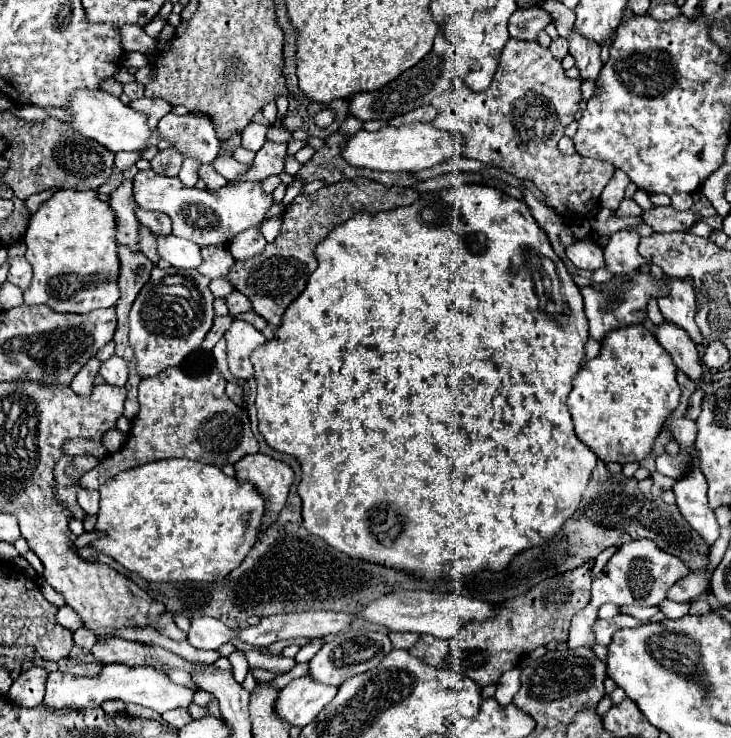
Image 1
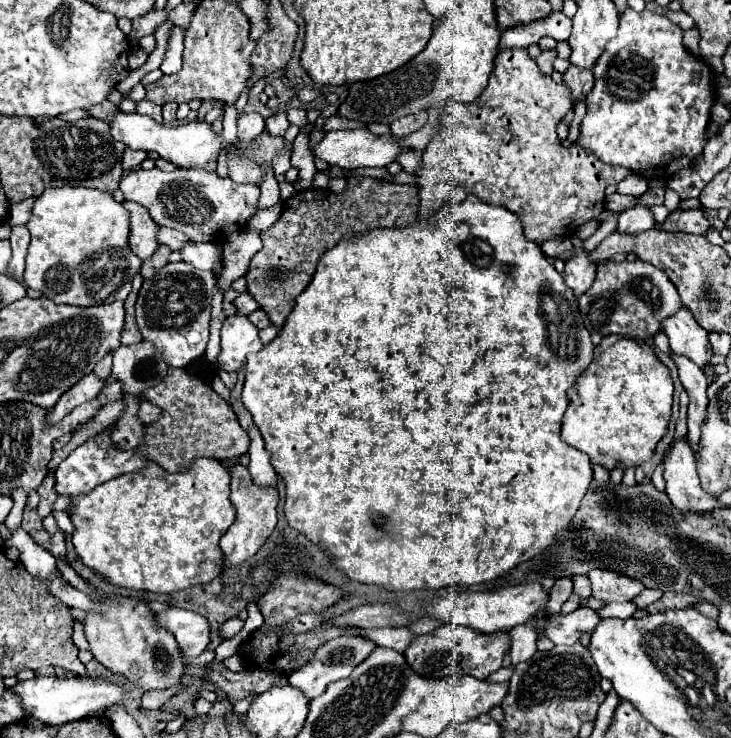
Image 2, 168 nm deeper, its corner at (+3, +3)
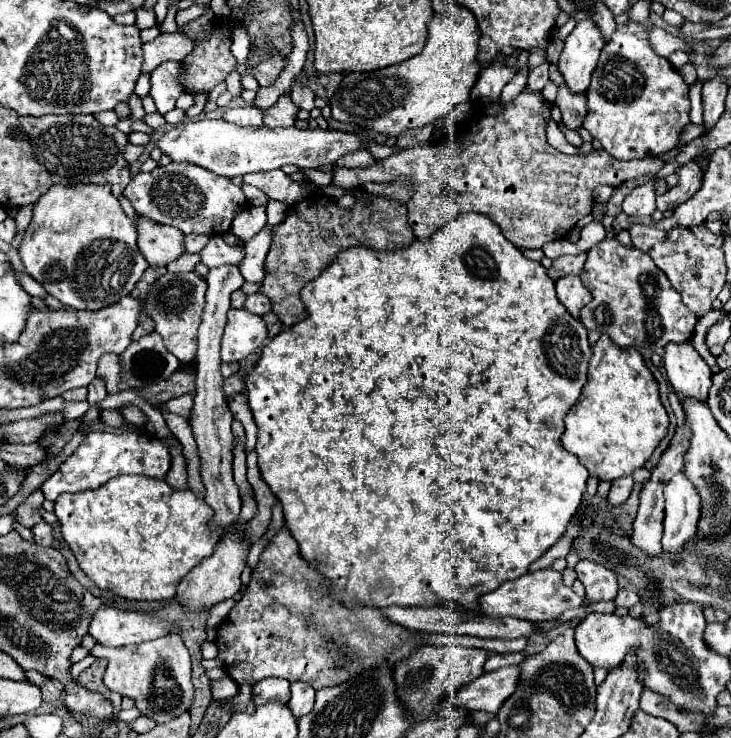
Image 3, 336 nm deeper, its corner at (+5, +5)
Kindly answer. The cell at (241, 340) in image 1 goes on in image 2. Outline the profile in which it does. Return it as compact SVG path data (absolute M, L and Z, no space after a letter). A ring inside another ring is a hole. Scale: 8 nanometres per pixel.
M230 316L222 326L220 366L226 372L236 372L246 364L246 356L262 350L258 328L246 316Z

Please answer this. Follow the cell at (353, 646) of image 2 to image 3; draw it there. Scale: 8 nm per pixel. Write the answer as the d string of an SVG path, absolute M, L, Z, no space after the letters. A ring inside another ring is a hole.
M294 682L292 684L292 698L288 702L288 708L292 710L294 718L302 718L308 714L314 706L314 688L304 682Z

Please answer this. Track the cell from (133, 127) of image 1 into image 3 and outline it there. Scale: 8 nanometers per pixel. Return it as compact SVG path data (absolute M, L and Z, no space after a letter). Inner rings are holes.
M222 118L218 120L194 120L182 122L162 134L156 140L156 146L168 154L174 162L190 162L198 164L214 174L234 178L250 172L274 170L284 164L296 164L298 168L320 168L326 164L334 164L340 156L348 152L356 152L364 148L362 138L350 132L336 130L298 130L292 128L242 128L234 126Z

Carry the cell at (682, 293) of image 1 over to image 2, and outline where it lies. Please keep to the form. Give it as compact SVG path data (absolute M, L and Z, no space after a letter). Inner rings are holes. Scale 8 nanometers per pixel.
M682 306L676 314L662 322L662 330L670 338L670 350L680 352L704 368L712 358L708 332L694 320L692 312Z

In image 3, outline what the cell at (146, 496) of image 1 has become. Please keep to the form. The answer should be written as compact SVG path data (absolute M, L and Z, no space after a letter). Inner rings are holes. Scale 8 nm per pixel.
M116 476L96 490L62 494L56 500L54 514L62 526L62 538L76 556L80 570L100 590L110 590L126 600L152 602L172 598L174 582L214 552L214 538L210 538L208 528L214 514L210 506L192 490L174 490L164 480L146 476Z

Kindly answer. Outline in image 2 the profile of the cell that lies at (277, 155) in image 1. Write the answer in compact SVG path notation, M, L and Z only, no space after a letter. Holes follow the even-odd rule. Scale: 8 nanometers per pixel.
M278 112L274 116L270 116L266 120L266 130L272 134L272 136L284 136L284 132L288 130L288 120L286 120L286 114L284 112Z

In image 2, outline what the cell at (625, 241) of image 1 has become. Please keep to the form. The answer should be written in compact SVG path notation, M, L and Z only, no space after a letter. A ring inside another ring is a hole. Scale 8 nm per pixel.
M634 206L634 208L624 210L624 212L618 216L616 232L640 234L640 232L652 228L652 226L656 226L656 220L654 220L650 208L648 208L648 206Z

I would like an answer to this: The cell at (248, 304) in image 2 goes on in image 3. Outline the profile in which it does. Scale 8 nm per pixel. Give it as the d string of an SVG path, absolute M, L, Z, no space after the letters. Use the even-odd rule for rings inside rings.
M260 292L250 294L248 300L246 300L246 310L248 310L248 312L254 312L254 314L258 314L258 316L264 316L266 312L270 312L270 308L272 308L270 298L264 296L264 294L260 294Z

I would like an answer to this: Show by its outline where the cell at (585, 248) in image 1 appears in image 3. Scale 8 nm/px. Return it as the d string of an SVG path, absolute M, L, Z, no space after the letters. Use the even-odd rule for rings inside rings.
M578 276L560 278L556 282L556 294L558 294L558 302L574 318L580 318L580 310L592 300L588 288L582 284L582 280Z

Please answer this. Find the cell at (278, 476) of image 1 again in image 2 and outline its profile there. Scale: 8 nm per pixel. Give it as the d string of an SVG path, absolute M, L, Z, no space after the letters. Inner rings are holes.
M242 464L232 466L230 476L232 476L230 500L236 506L236 520L220 540L220 548L224 552L224 566L226 568L242 564L244 560L248 560L250 556L254 556L258 552L258 548L266 542L266 538L276 528L276 506L280 502L276 486L258 486L252 480L246 466L242 466Z

